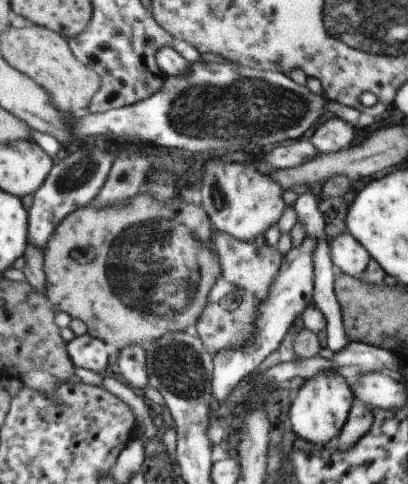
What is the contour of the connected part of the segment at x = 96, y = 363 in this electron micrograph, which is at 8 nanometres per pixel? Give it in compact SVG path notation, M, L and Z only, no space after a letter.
M89 332L68 342L68 352L74 365L93 372L103 372L107 368L111 350L105 340L95 338Z

